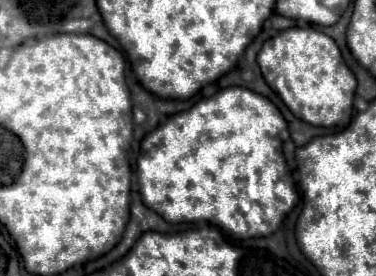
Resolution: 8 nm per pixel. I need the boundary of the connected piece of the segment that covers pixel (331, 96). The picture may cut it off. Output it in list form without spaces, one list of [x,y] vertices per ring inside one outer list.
[[[290,27],[262,45],[258,65],[266,83],[270,87],[274,85],[280,99],[298,119],[318,127],[350,123],[356,77],[344,63],[344,57],[332,37],[312,27]]]

